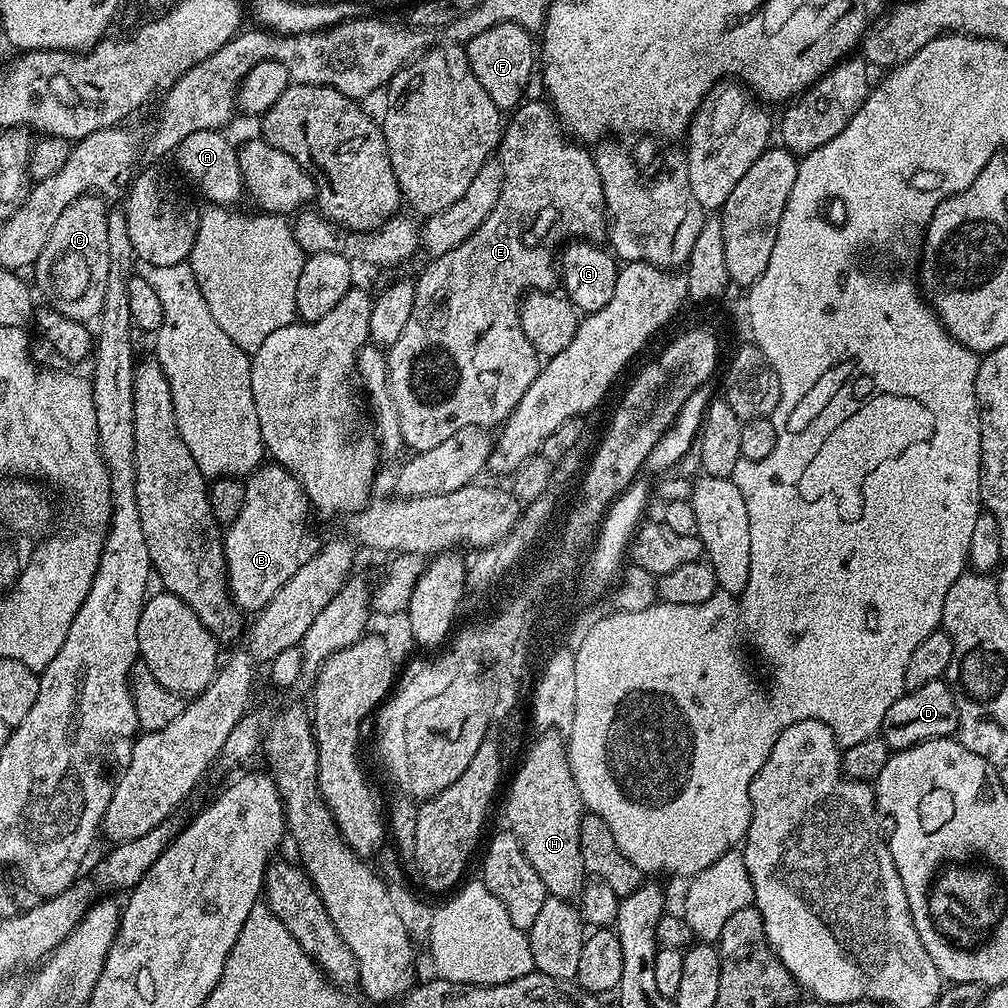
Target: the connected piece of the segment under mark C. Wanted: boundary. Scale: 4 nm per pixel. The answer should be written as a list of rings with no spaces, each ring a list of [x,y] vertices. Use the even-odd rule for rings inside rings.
[[[99,195],[80,196],[54,222],[46,246],[34,265],[36,284],[45,296],[47,303],[55,308],[66,319],[81,322],[95,321],[102,310],[106,298],[106,282],[110,270],[110,258],[106,246],[105,201]]]

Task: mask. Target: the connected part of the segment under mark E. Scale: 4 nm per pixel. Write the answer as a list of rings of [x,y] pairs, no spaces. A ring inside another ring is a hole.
[[[525,99],[509,115],[513,115],[509,120],[507,117],[498,145],[502,183],[494,210],[490,210],[490,214],[482,222],[482,226],[478,226],[478,230],[474,230],[474,234],[470,234],[470,238],[466,238],[466,242],[462,242],[446,254],[435,257],[431,261],[432,265],[420,277],[415,277],[414,310],[410,310],[410,319],[407,320],[406,327],[402,329],[398,342],[394,342],[394,346],[387,349],[388,389],[392,395],[392,407],[396,408],[398,412],[398,426],[402,426],[402,438],[405,445],[409,449],[412,448],[413,453],[431,450],[434,446],[445,442],[446,438],[450,438],[451,435],[457,434],[467,427],[480,427],[488,430],[492,428],[491,424],[503,425],[510,413],[518,406],[518,402],[522,402],[522,394],[526,394],[526,390],[530,390],[530,382],[534,382],[534,378],[542,367],[541,357],[535,347],[531,345],[530,339],[523,333],[522,322],[519,318],[522,297],[533,290],[552,292],[558,284],[558,253],[561,249],[577,238],[596,238],[592,236],[598,235],[599,232],[601,235],[605,231],[604,183],[596,169],[593,153],[591,151],[583,152],[580,149],[583,147],[575,139],[565,135],[555,111],[543,99],[540,100]]]

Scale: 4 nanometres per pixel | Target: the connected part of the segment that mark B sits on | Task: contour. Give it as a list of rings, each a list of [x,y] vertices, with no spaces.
[[[275,462],[265,463],[251,473],[243,485],[243,490],[244,501],[238,518],[233,524],[227,525],[223,533],[224,560],[228,563],[228,591],[232,593],[237,608],[245,613],[256,614],[267,606],[302,563],[300,543],[304,540],[304,527],[308,524],[310,505],[296,473]]]

